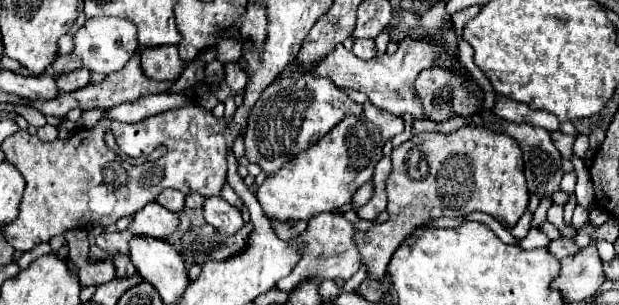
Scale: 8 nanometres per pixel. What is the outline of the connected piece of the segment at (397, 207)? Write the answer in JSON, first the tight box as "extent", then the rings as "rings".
{"extent":[354,125,528,281],"rings":[[[470,125],[450,133],[418,133],[400,147],[394,147],[386,193],[386,211],[390,219],[354,235],[354,243],[362,255],[362,265],[374,281],[384,279],[388,261],[400,243],[412,235],[416,227],[438,217],[462,217],[482,211],[498,219],[498,223],[514,227],[528,207],[522,149],[508,135],[498,135],[492,129]]]}

